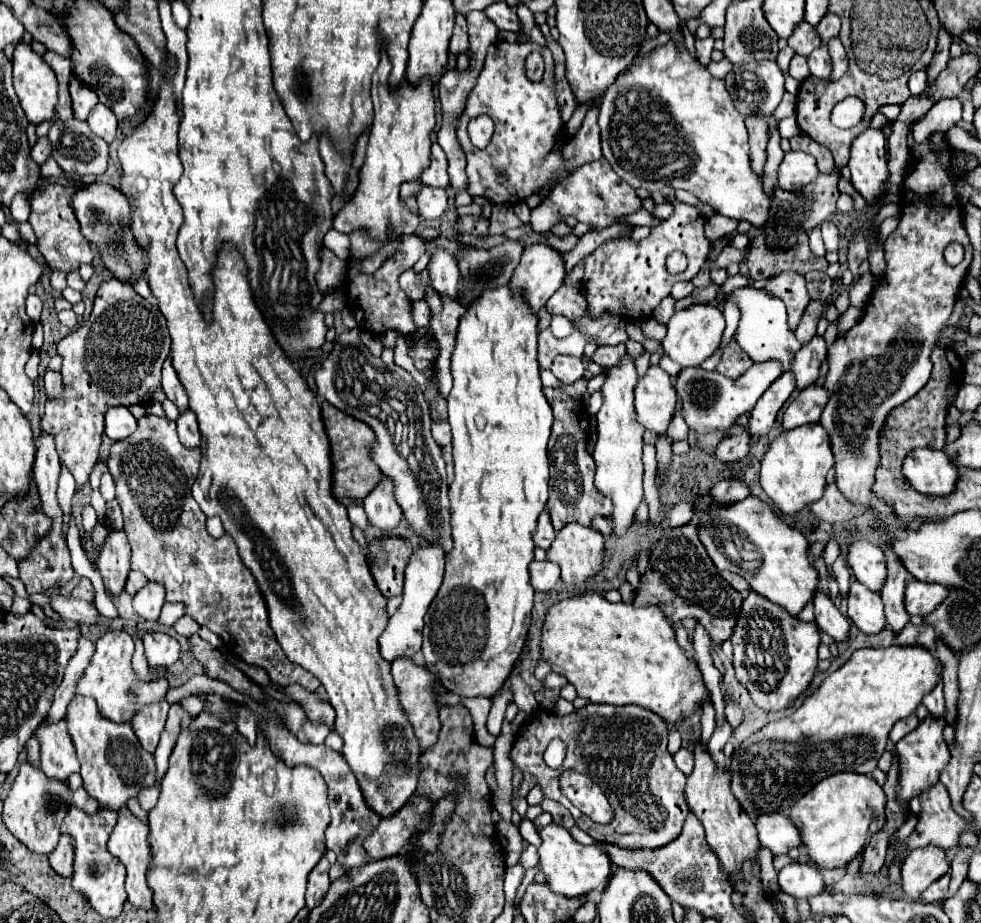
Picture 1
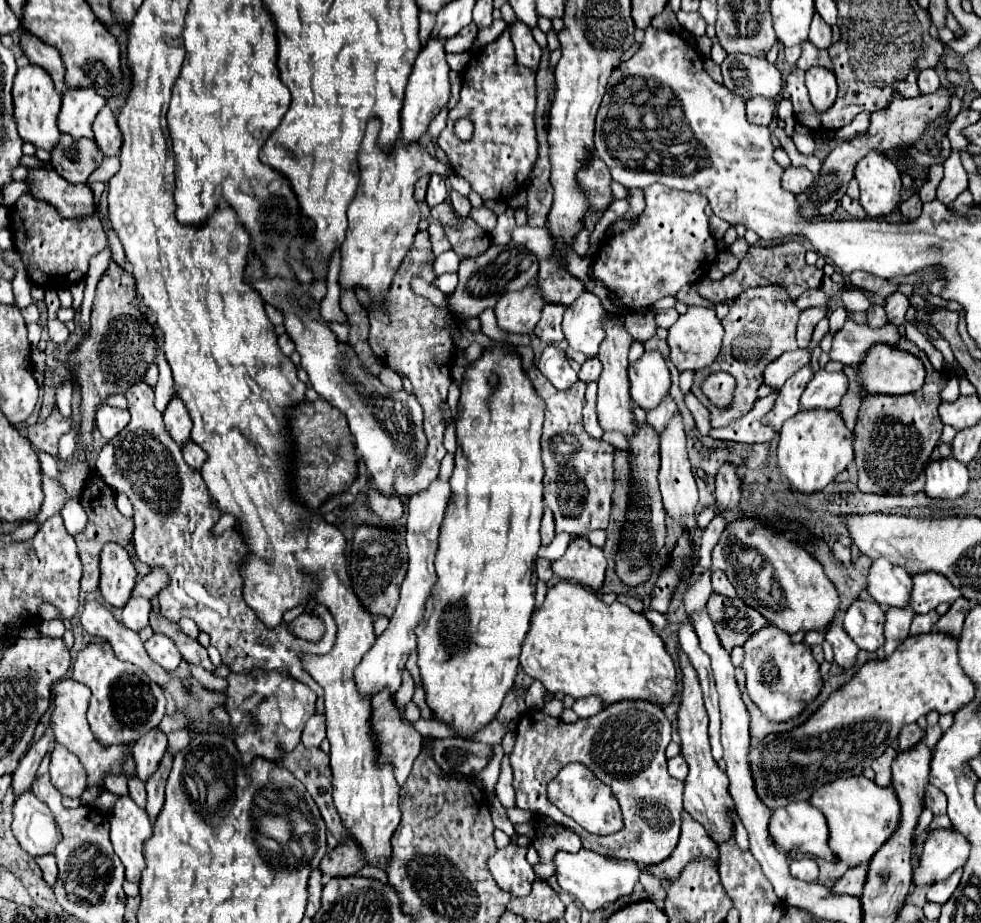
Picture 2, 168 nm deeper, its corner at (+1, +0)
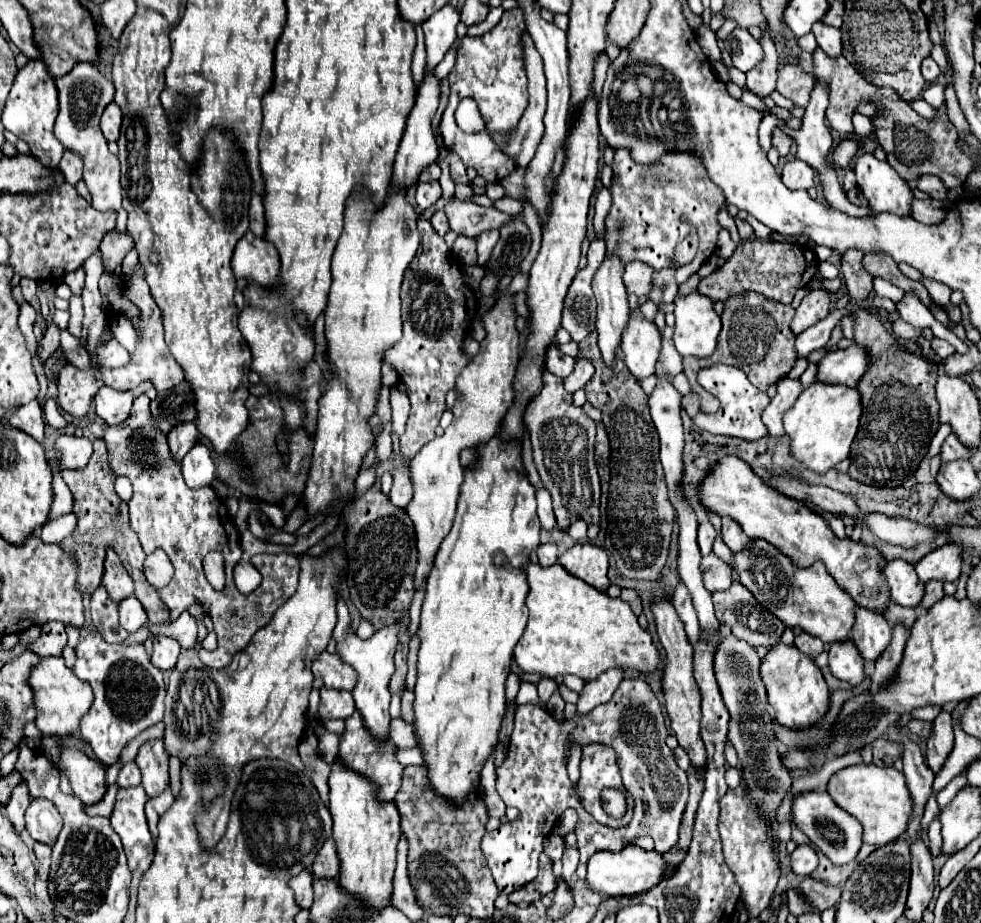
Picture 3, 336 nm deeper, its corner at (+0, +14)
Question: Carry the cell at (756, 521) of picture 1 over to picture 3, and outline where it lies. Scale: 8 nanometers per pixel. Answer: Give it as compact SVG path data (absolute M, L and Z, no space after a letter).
M752 541L744 553L734 555L734 561L740 583L750 589L756 601L766 605L766 609L770 609L770 613L774 613L784 625L800 627L802 631L822 639L822 643L842 643L850 639L856 603L838 587L822 563L814 563L808 569L798 569L788 557L766 541Z

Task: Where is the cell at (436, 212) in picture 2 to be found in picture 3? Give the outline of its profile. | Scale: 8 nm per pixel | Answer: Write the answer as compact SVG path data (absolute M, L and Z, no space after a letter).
M452 201L446 207L450 229L456 235L464 237L478 237L482 231L498 229L502 223L510 221L510 215L500 213L494 207L480 207L470 201Z

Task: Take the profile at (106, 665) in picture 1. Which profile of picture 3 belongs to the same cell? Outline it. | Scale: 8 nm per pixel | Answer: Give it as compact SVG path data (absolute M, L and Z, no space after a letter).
M90 633L84 639L80 639L76 645L76 677L80 681L86 681L94 691L94 703L90 711L82 717L80 735L88 739L88 743L94 749L96 759L106 767L118 761L120 751L126 747L130 739L134 739L144 729L156 725L164 717L164 695L166 695L164 677L162 677L162 671L158 671L156 667L148 663L144 645L130 645L130 647L110 645L98 633Z

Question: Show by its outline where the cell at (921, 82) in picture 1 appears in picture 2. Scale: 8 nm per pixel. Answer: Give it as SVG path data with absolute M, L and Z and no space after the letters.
M935 69L921 71L919 77L917 77L917 85L919 85L921 93L933 93L933 91L937 91L937 87L939 87L939 75L937 75L937 71Z

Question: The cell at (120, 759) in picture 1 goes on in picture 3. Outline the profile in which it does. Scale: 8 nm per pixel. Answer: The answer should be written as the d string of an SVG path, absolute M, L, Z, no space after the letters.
M44 657L34 665L34 669L30 669L28 685L34 689L34 723L42 735L68 735L72 731L80 731L80 719L92 705L92 689L64 665L62 657Z

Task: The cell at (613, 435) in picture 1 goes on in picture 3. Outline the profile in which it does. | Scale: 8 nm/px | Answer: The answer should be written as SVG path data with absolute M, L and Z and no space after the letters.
M606 255L602 265L598 267L598 273L594 275L594 281L592 281L592 291L594 291L594 297L598 301L598 319L596 319L598 345L600 345L602 357L608 365L616 357L616 351L618 351L618 345L622 339L622 331L630 319L630 307L626 301L628 293L626 293L626 287L622 283L622 275L624 275L624 263L618 261L618 257L614 257L614 255Z

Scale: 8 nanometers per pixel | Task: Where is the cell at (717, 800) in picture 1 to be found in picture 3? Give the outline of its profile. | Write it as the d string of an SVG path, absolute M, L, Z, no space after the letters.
M654 601L652 603L652 613L656 621L656 631L658 639L666 651L666 667L662 675L662 691L664 691L664 701L666 701L666 713L670 717L670 727L674 729L674 735L678 739L678 745L688 751L692 767L704 767L706 765L706 749L700 737L700 691L694 681L692 673L692 645L686 637L684 625L670 601Z

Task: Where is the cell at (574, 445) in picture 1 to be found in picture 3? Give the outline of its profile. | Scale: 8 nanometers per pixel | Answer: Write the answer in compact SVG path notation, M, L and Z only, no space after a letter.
M544 371L542 391L526 409L526 427L534 449L534 465L554 501L558 529L566 531L578 519L600 523L600 479L594 463L596 423L582 407L572 405L572 395L562 387L560 377Z

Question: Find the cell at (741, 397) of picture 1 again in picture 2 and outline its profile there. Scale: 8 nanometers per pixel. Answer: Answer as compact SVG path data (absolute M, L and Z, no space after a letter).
M797 349L797 351L789 351L785 355L781 355L779 359L775 359L773 363L769 363L765 367L765 375L763 375L763 385L769 387L783 387L785 379L789 379L799 367L803 367L805 363L809 363L811 353L809 349Z

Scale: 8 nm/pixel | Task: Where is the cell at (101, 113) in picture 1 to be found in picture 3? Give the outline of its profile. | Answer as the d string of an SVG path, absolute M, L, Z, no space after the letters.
M110 103L104 109L102 121L100 121L102 133L104 133L104 137L108 141L118 141L118 137L120 137L120 123L122 123L122 113L120 113L120 109L118 109L116 103Z

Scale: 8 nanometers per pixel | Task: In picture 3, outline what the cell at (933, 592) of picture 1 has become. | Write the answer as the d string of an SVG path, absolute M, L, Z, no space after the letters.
M942 545L928 555L924 555L916 563L918 577L928 583L932 579L938 581L958 581L960 577L960 565L962 565L962 551L956 545Z

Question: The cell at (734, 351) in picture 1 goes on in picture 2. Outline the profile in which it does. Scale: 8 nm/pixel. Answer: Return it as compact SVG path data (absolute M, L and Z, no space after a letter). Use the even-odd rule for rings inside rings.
M777 285L747 289L733 301L729 315L721 321L725 327L721 353L717 355L717 359L711 367L697 371L695 389L693 389L695 397L711 411L711 425L713 427L725 427L725 423L733 423L733 421L741 419L753 407L753 403L757 399L757 389L763 383L765 363L771 363L779 355L797 349L795 331L797 331L799 315L801 315L801 309L795 305L793 299L789 299L789 293L785 291L785 287L777 287ZM715 371L725 371L725 373L731 373L735 377L733 401L729 403L729 407L723 407L723 409L715 407L701 393L703 379L707 379Z

